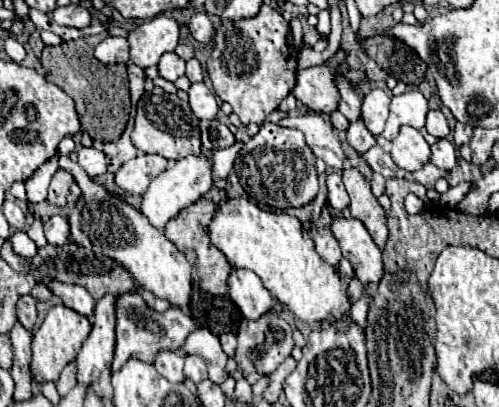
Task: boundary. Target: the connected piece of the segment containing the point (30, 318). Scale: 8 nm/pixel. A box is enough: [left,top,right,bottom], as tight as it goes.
[17,296,37,330]

